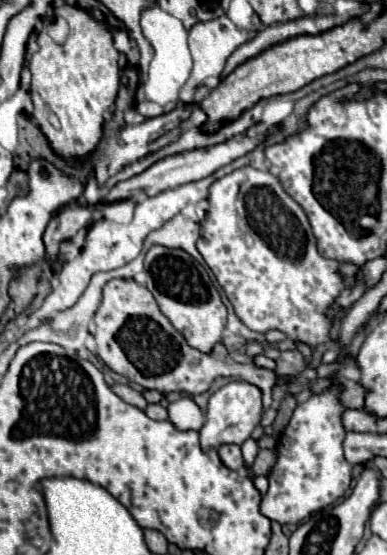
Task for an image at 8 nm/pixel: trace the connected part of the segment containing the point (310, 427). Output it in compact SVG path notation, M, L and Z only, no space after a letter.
M339 386L329 388L327 392L321 394L313 394L307 402L299 404L285 428L285 432L293 432L293 442L289 444L289 448L281 448L279 450L279 458L277 464L273 466L271 474L269 474L269 490L261 500L261 512L269 518L269 520L277 520L281 524L299 524L303 518L307 518L309 514L337 502L351 486L351 464L345 462L343 456L343 438L345 438L345 428L341 424L341 412L345 410L345 406L341 406L339 402Z

